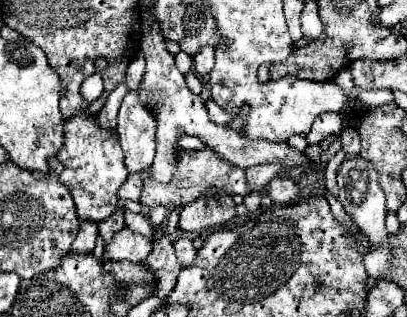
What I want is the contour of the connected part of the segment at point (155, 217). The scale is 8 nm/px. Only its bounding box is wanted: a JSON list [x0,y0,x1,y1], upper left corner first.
[148,207,167,227]

